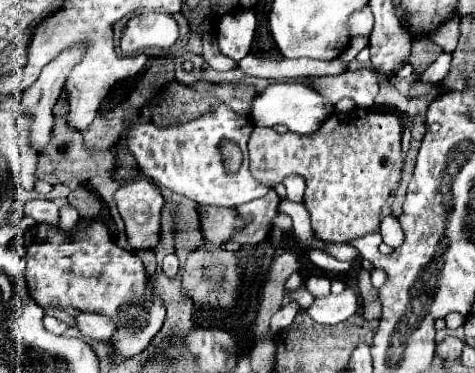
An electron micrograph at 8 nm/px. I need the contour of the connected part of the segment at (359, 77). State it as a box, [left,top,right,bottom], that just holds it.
[309,69,379,109]

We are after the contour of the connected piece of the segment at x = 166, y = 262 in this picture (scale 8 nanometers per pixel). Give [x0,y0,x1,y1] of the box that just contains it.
[161,253,179,277]

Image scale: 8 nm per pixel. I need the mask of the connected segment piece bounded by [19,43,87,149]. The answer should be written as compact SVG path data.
M75 43L75 47L63 51L59 57L55 57L51 63L47 63L47 67L43 67L39 79L23 93L19 107L23 111L27 111L27 113L33 115L33 123L31 123L31 143L33 143L33 147L41 149L41 147L47 145L49 133L51 133L51 127L53 127L53 105L55 105L55 101L57 101L57 97L59 97L59 93L63 89L65 77L69 75L71 67L75 67L77 63L81 63L85 51L87 51L85 43Z

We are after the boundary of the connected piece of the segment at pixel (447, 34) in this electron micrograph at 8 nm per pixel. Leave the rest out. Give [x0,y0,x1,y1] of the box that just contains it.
[431,15,459,53]

